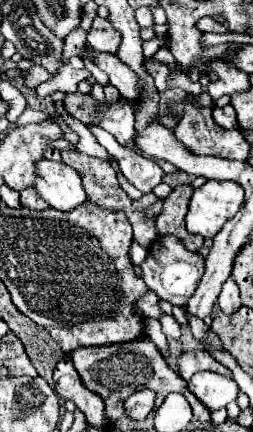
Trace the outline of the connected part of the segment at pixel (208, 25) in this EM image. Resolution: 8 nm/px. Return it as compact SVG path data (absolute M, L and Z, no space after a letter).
M210 17L200 19L197 23L197 27L203 32L214 32L220 34L228 32L227 27L221 25L220 23L216 22L213 18Z

